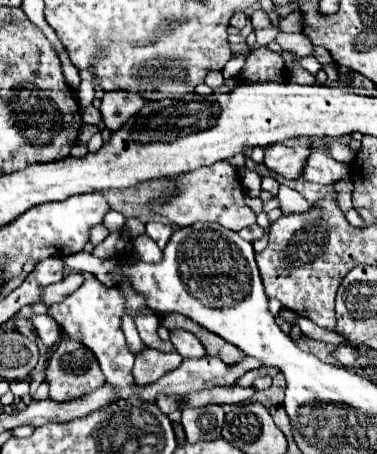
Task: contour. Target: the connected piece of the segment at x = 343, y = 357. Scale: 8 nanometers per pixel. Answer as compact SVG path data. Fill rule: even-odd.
M343 344L337 346L337 350L333 352L333 358L341 364L341 366L349 366L349 368L357 368L359 366L359 350L351 344Z

